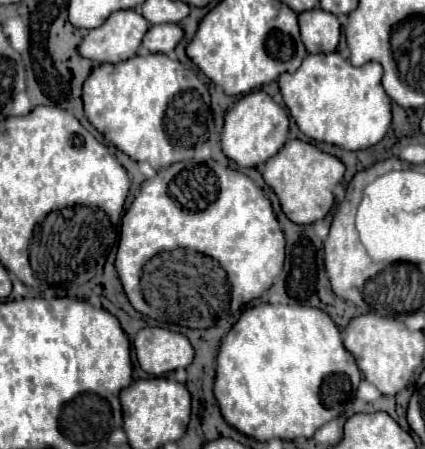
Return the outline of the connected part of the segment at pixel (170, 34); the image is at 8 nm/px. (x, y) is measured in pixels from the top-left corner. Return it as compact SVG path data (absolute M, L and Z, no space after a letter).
M154 24L146 32L146 36L142 40L142 46L148 52L170 54L178 46L182 36L184 36L184 30L178 24Z

